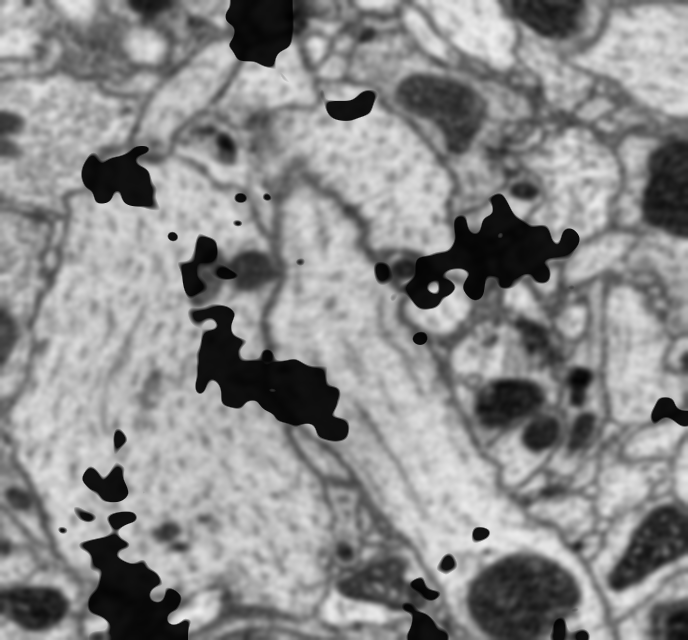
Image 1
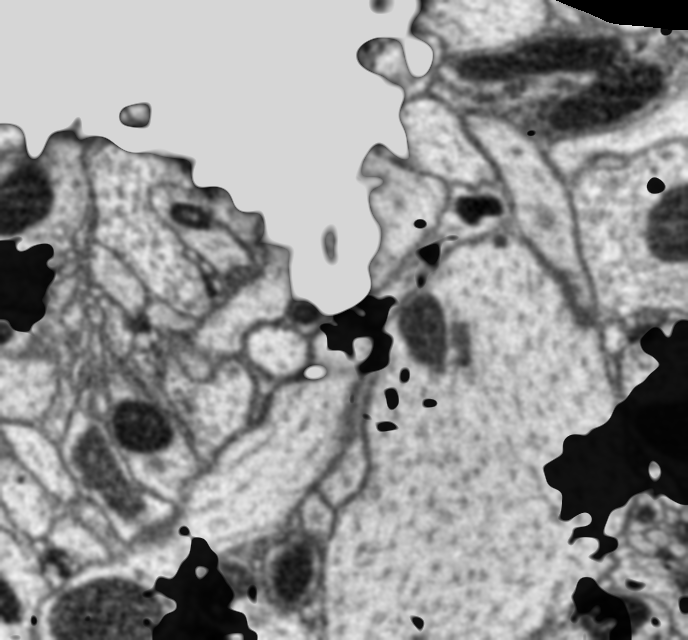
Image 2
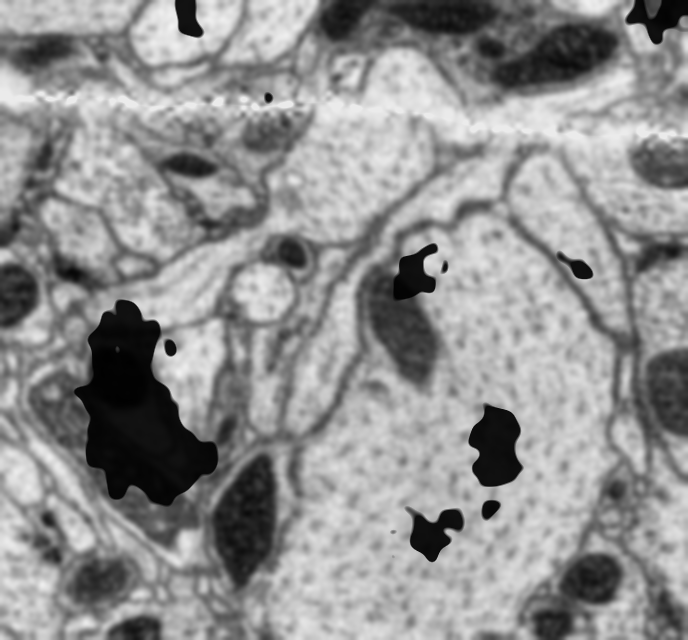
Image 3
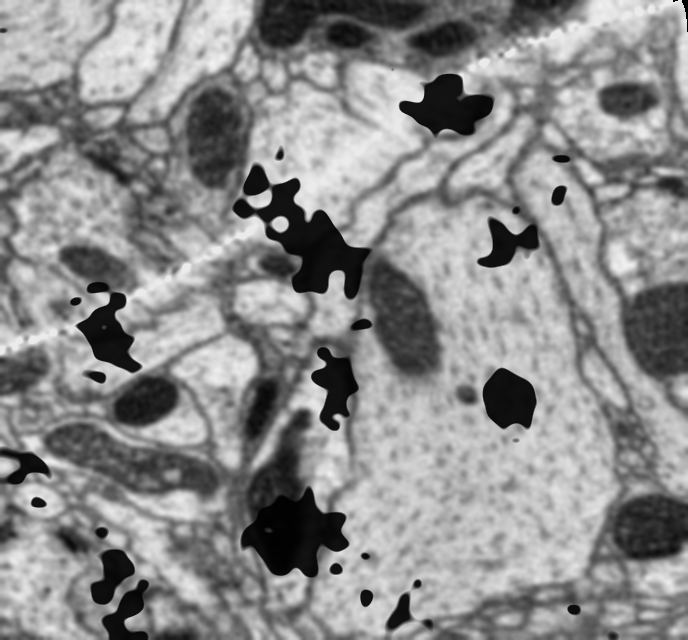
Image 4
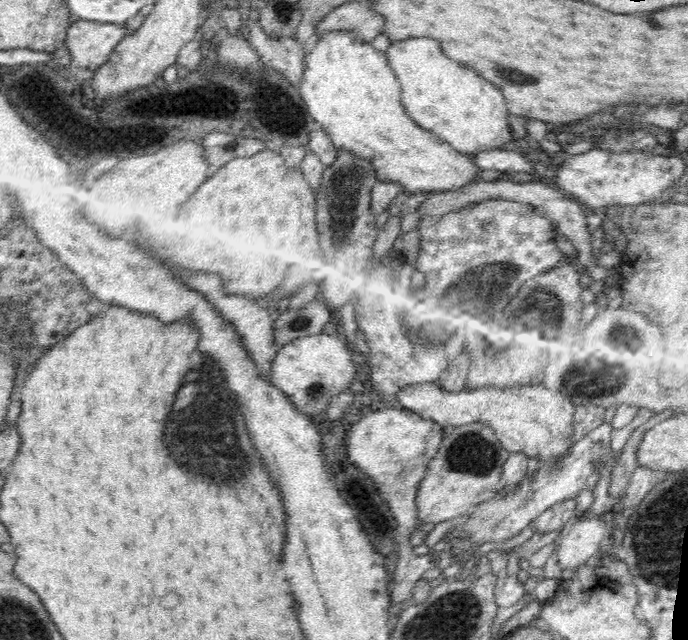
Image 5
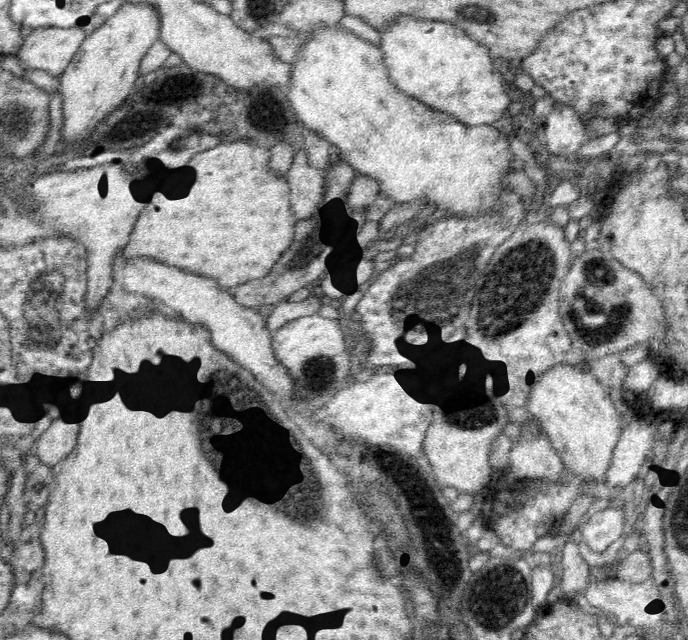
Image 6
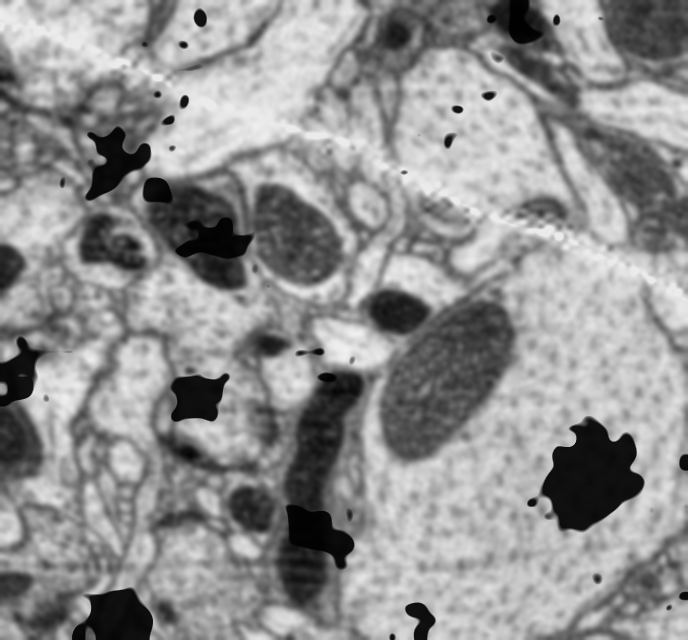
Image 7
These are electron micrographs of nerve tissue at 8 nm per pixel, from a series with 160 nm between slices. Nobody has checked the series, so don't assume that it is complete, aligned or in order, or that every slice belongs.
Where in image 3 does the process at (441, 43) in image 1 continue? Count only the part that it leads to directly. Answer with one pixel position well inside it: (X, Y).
(170, 76)

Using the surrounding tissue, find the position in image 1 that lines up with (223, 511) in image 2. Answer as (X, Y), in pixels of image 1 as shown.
(441, 486)

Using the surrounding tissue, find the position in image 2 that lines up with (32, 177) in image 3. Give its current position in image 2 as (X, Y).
(76, 231)

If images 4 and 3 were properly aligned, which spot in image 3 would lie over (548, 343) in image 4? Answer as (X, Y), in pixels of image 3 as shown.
(568, 388)

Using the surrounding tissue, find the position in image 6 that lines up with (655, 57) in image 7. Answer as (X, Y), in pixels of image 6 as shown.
(9, 158)

